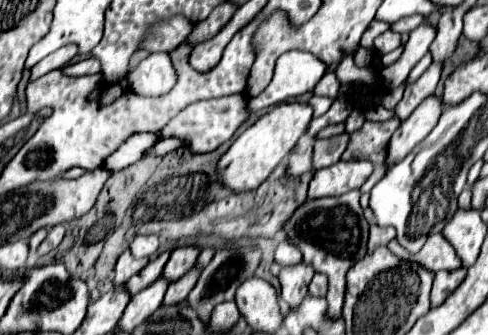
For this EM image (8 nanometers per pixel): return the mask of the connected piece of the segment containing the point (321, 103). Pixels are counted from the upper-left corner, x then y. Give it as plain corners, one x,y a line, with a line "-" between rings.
313,96
311,100
309,100
309,106
313,108
313,116
315,118
319,118
319,116
323,116
327,110
329,110
329,106
331,106
331,98
321,98
321,96

